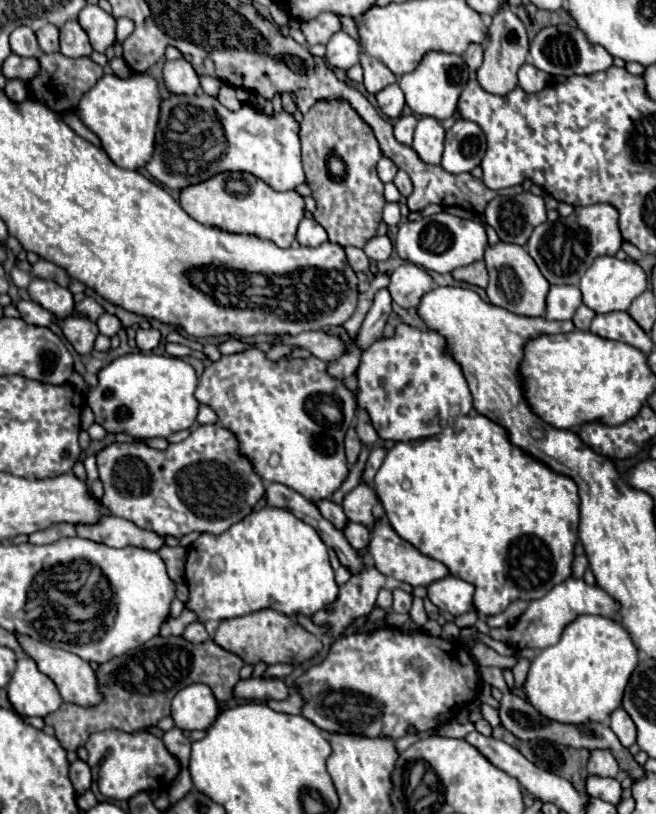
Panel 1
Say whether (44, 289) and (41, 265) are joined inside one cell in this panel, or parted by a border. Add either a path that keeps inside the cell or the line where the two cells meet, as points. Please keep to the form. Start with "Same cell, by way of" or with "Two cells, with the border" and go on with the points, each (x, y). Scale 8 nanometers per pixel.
Two cells, with the border (33, 277), (43, 278), (44, 280), (53, 280), (54, 282), (56, 282), (56, 284), (68, 288)

